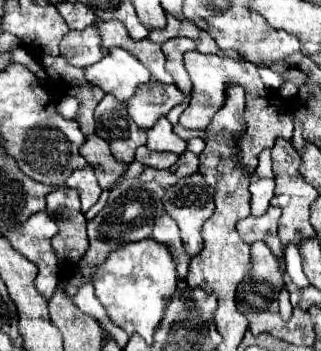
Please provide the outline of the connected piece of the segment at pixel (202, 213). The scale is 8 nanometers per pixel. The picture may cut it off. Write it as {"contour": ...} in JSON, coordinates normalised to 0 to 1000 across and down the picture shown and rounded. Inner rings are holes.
{"contour":[[[620,493],[551,516],[514,544],[514,607],[558,641],[564,687],[589,732],[614,726],[632,709],[626,647],[670,595],[664,556],[670,544],[632,516]]]}

